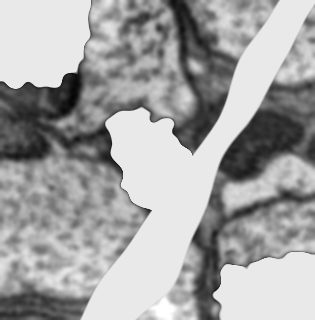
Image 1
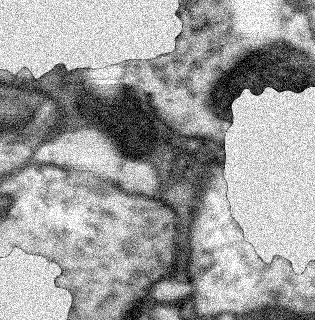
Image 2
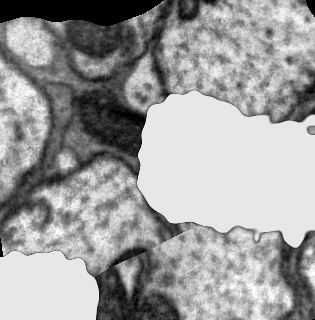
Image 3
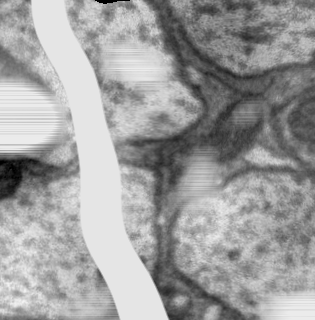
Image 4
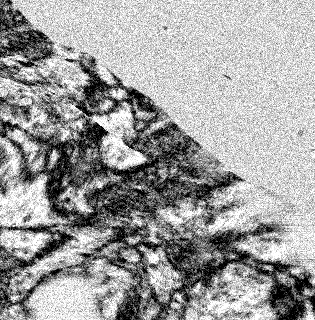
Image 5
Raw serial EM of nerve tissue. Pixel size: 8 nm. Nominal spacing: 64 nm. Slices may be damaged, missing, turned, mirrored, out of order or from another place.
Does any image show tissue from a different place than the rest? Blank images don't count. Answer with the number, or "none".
5

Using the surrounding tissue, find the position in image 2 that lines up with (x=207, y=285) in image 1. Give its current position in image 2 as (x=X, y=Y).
(x=193, y=267)

